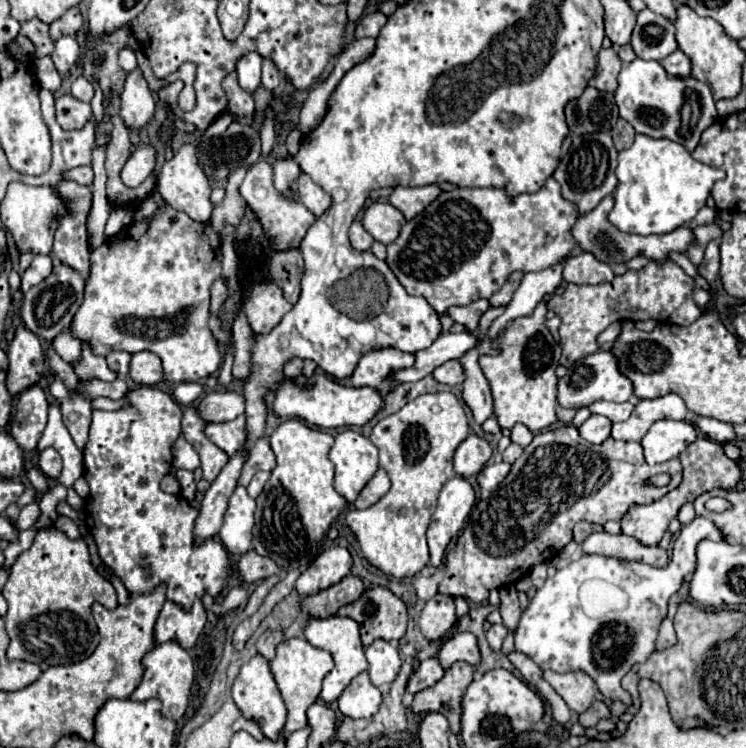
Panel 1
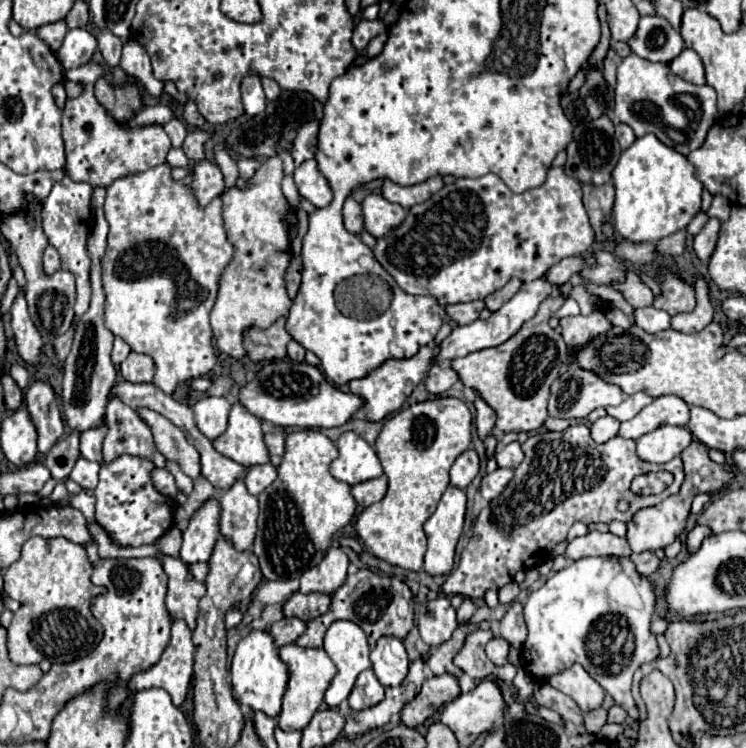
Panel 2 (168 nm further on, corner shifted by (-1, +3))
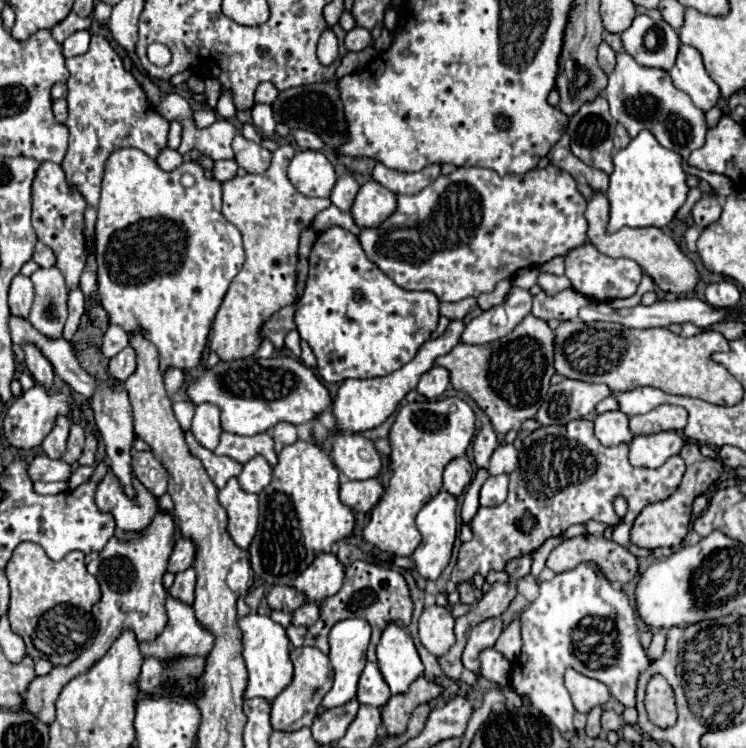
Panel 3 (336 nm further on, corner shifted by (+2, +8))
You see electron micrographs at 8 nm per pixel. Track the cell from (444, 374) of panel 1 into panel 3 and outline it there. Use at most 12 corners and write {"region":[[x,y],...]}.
{"region":[[441,366],[425,372],[417,392],[439,398],[449,386],[449,372]]}

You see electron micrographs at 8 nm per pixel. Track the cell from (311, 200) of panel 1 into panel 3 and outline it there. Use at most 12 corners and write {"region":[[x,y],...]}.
{"region":[[299,150],[289,180],[303,196],[329,198],[337,176],[323,152]]}

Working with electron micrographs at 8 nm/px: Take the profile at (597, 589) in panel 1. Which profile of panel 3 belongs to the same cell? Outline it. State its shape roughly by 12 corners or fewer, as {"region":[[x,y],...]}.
{"region":[[583,562],[539,584],[509,684],[559,732],[565,668],[635,706],[627,594]]}

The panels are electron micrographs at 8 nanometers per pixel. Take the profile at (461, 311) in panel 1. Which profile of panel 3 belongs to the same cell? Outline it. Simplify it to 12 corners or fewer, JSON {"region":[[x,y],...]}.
{"region":[[475,298],[443,302],[441,316],[463,320],[473,308]]}

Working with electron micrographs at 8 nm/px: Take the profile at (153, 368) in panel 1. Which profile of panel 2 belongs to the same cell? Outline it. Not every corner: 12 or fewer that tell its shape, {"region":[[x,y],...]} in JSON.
{"region":[[134,353],[120,365],[130,383],[150,383],[156,371],[152,357]]}

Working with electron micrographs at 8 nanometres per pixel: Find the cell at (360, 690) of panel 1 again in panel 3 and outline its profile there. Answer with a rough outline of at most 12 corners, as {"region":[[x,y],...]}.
{"region":[[367,662],[357,700],[381,708],[391,692],[377,664]]}

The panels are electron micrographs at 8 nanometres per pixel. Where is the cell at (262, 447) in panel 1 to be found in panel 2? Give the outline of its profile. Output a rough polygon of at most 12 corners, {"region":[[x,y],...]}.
{"region":[[268,433],[264,441],[270,463],[278,467],[284,455],[284,433]]}

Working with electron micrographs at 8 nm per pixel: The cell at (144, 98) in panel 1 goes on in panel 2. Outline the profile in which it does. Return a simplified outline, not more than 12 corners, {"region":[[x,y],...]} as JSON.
{"region":[[136,41],[124,45],[120,67],[156,99],[162,81],[150,57]]}

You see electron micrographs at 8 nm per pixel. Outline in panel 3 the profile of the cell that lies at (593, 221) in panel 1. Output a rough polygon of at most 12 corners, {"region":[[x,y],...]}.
{"region":[[569,136],[549,150],[553,166],[575,178],[587,200],[605,192],[609,176],[569,152]]}

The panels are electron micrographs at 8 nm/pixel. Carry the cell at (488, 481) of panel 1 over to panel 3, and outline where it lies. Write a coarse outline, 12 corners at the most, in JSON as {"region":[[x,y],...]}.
{"region":[[489,476],[481,488],[481,506],[507,498],[507,476]]}

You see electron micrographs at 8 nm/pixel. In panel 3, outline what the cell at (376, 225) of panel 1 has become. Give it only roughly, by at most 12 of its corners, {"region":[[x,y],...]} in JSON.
{"region":[[365,182],[351,206],[359,228],[377,228],[397,208],[397,196]]}

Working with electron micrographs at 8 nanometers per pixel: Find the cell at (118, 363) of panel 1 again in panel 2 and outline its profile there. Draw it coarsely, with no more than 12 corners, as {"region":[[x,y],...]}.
{"region":[[120,337],[114,339],[112,363],[118,367],[130,347]]}

